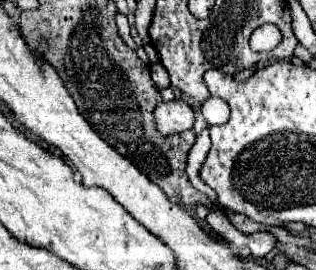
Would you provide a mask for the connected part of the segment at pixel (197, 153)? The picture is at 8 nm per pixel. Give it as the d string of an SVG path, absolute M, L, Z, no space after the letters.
M206 127L206 129L202 131L202 135L196 139L196 143L194 143L194 147L190 149L190 153L188 153L188 179L190 179L192 187L196 187L198 191L206 193L206 197L210 199L210 203L218 207L216 193L212 193L210 187L206 187L204 181L200 181L200 173L198 173L198 169L202 167L202 163L204 163L204 159L206 159L206 155L208 155L208 149L210 149L210 135L208 135L208 127Z

